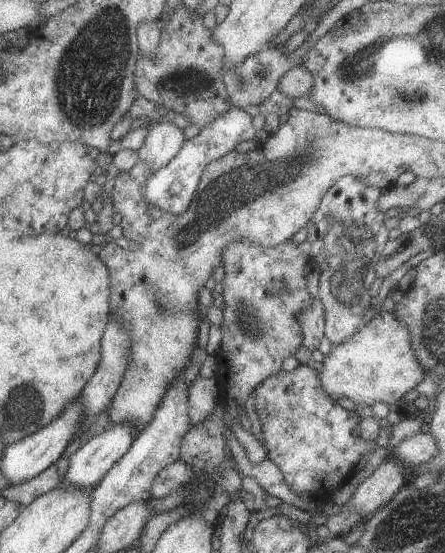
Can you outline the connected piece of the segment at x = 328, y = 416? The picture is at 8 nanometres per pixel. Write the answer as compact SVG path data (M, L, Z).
M311 365L298 366L292 372L286 372L285 370L279 370L275 372L272 376L269 376L263 383L260 383L252 392L252 396L255 397L255 409L256 413L261 420L261 427L263 431L263 437L266 443L267 458L269 458L277 467L283 472L284 480L287 485L300 496L310 496L315 499L319 498L319 495L325 491L325 501L328 501L333 497L335 489L343 485L341 481L347 481L353 473L356 472L356 465L359 459L362 457L370 457L375 450L378 448L377 440L366 440L364 437L360 436L358 432L361 417L357 414L355 410L347 410L343 408L337 401L335 401L327 392L324 391L321 385L319 374Z

